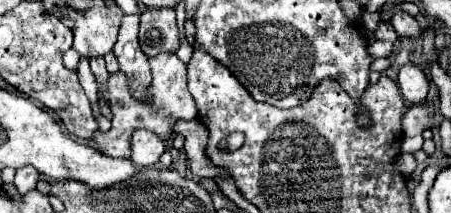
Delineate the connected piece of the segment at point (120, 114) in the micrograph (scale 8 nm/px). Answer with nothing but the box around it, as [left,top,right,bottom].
[91,53,197,157]

